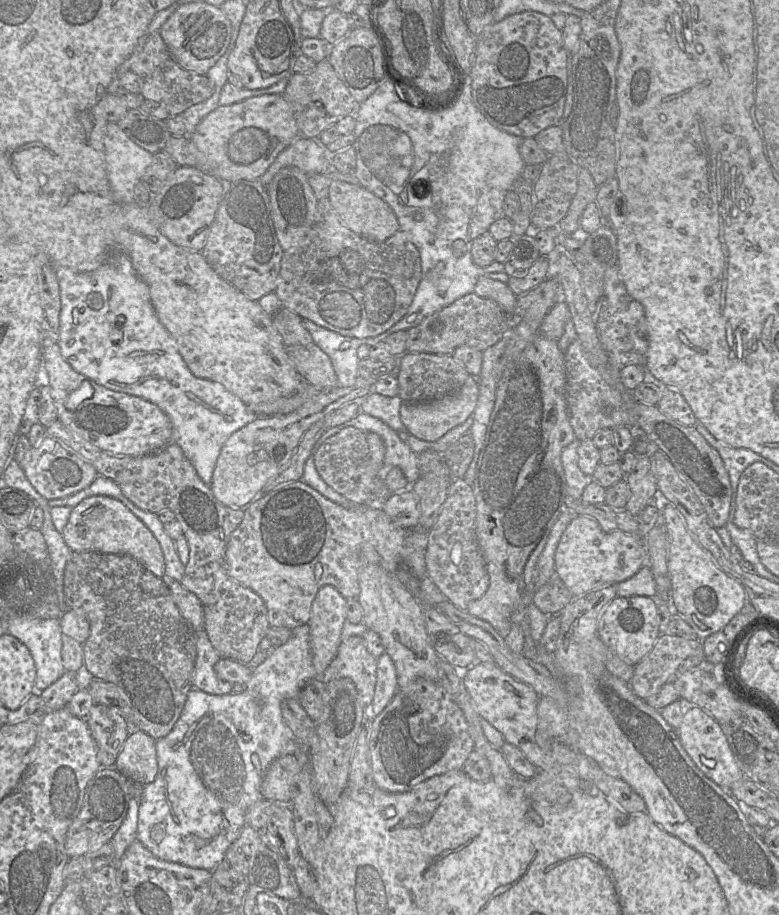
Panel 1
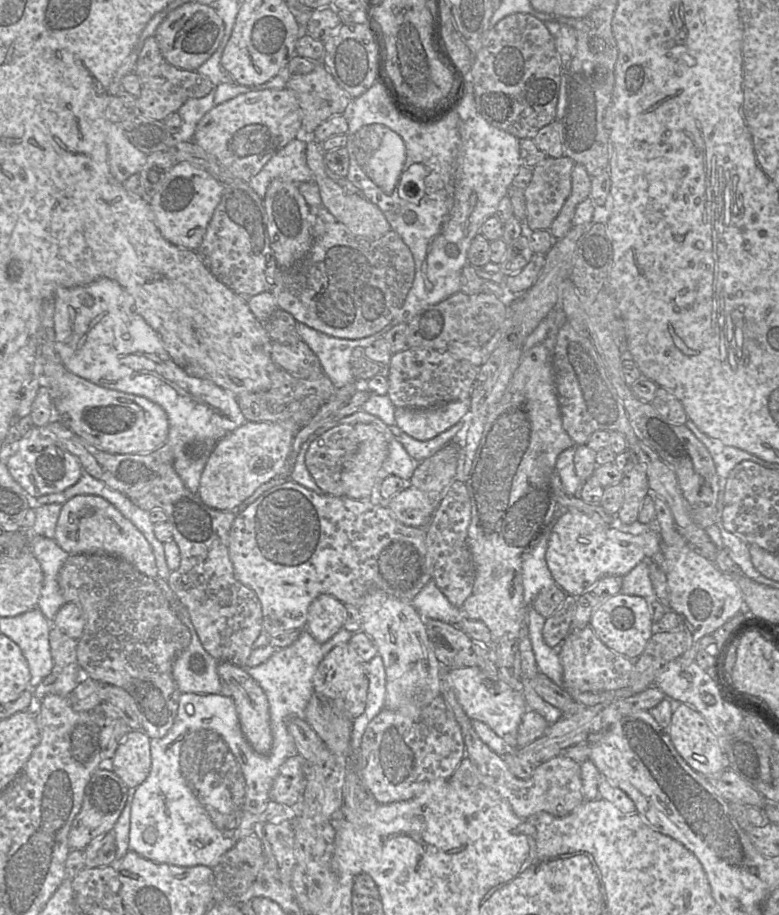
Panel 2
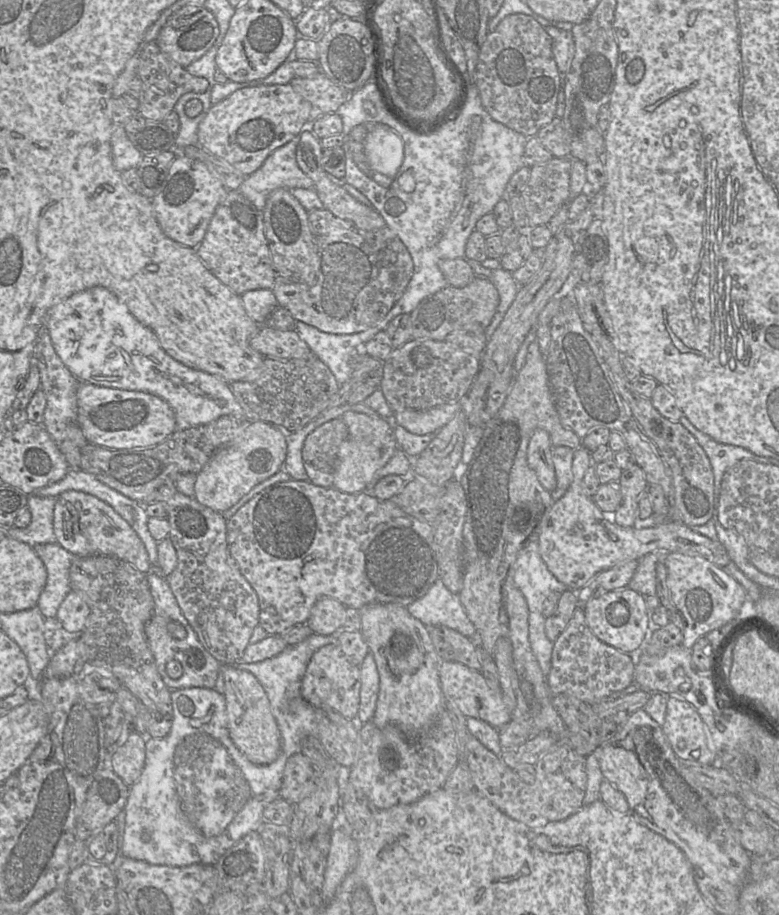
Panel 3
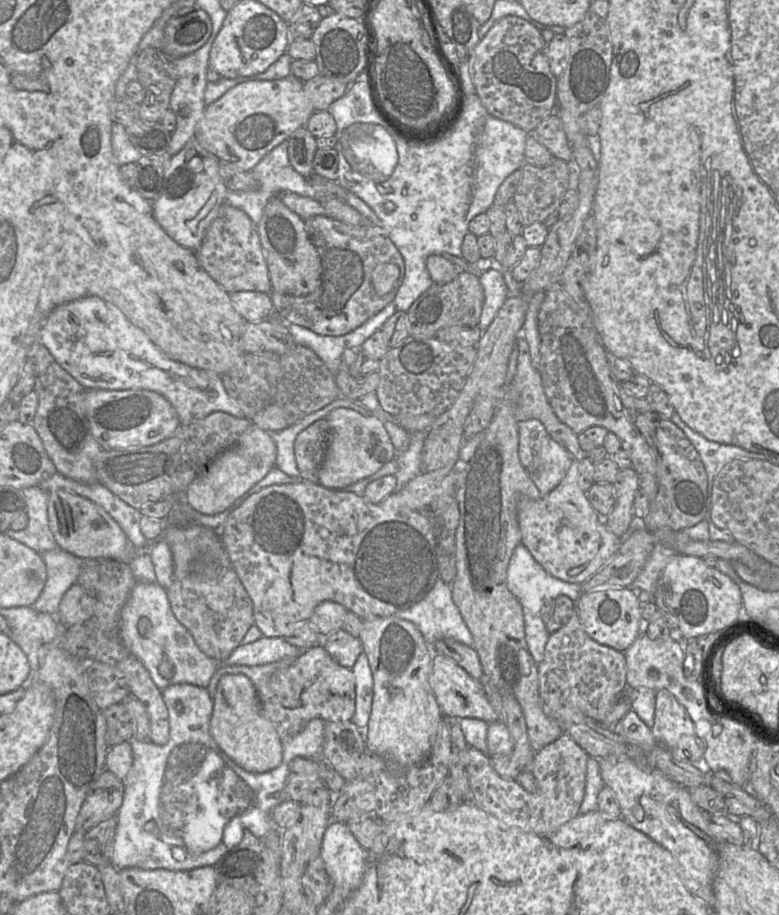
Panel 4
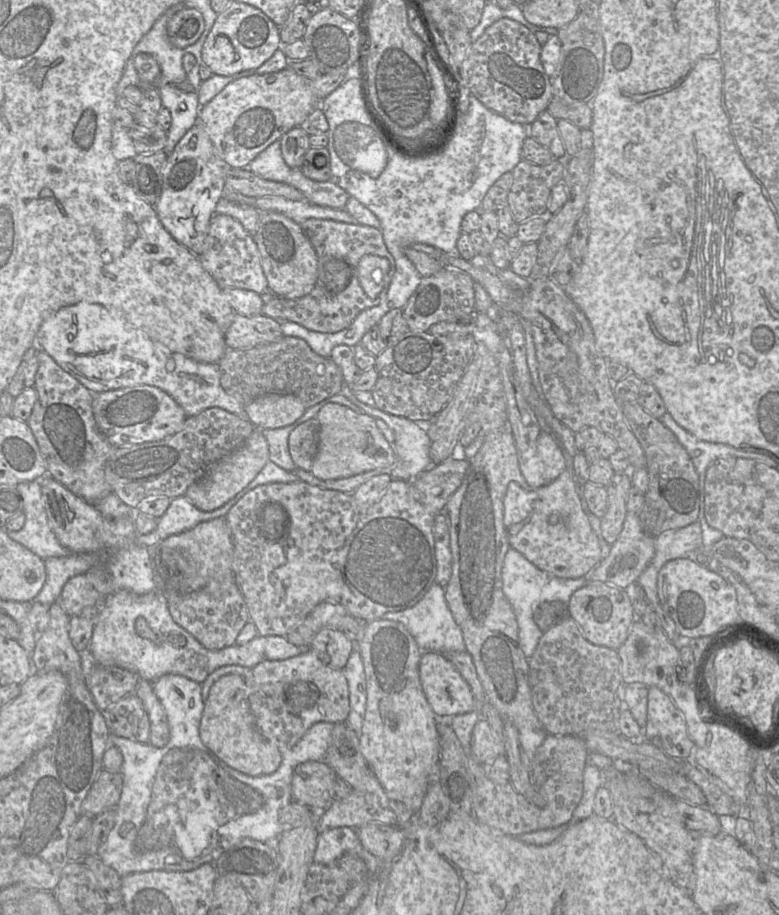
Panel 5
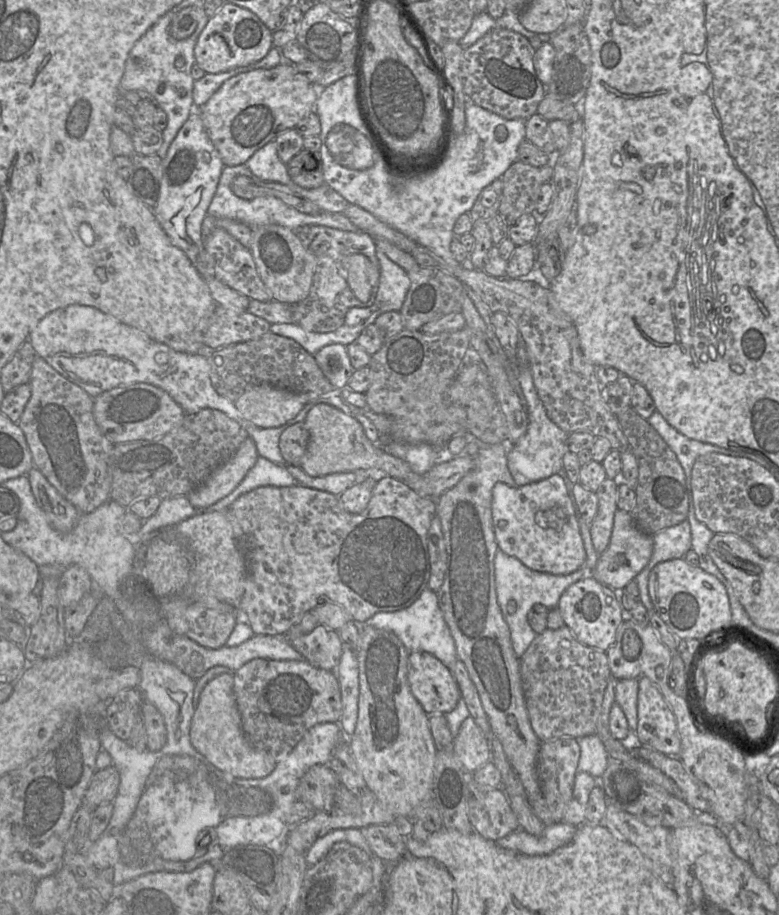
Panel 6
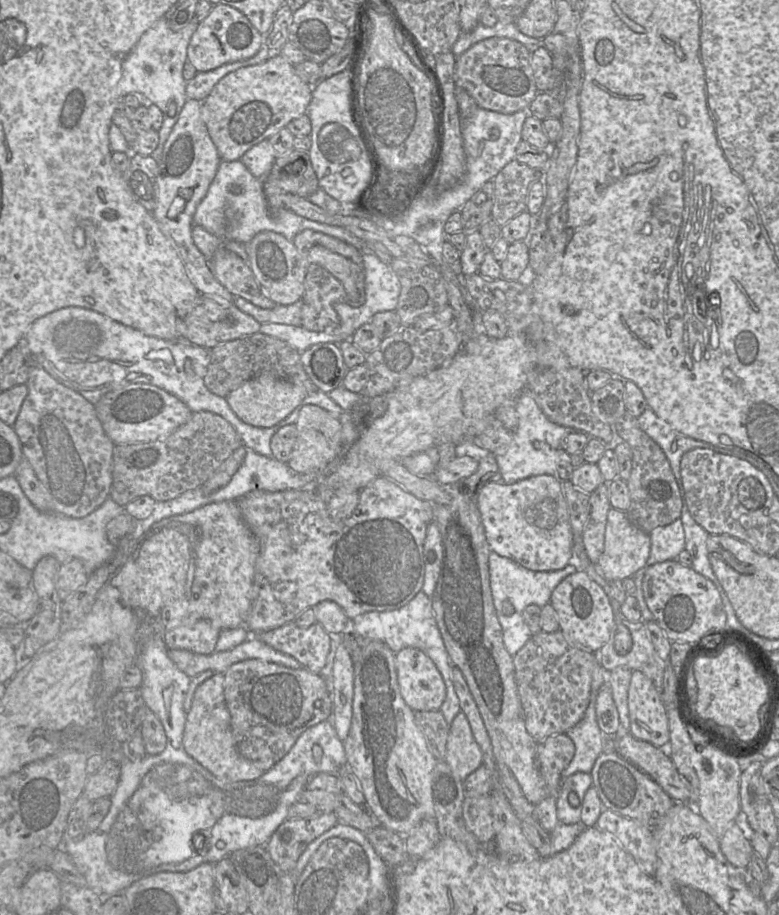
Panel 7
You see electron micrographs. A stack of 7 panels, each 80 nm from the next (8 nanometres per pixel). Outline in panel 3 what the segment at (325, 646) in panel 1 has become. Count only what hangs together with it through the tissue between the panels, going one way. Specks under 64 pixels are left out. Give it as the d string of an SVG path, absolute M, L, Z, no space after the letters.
M322 597L314 604L306 624L317 635L336 634L343 629L346 608L334 598Z

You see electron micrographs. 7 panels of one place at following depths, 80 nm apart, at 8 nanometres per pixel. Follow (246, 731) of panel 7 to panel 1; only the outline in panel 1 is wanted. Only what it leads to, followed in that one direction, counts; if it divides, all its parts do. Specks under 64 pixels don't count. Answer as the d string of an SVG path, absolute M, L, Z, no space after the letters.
M351 636L345 640L342 640L338 648L337 654L334 657L334 659L331 661L330 665L327 667L327 669L323 672L321 676L317 676L317 677L320 677L321 681L325 683L338 678L351 679L354 682L356 689L361 697L363 706L367 707L371 705L371 702L374 696L375 685L377 680L377 658L372 656L367 651L367 648L365 646L365 642L362 636Z

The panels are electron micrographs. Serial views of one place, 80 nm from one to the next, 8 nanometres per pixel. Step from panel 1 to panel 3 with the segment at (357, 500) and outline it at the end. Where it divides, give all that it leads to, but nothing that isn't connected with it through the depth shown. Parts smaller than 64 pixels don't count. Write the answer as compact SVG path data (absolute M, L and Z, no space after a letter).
M341 418L320 425L306 437L302 458L312 484L333 488L339 447L347 437L348 428Z

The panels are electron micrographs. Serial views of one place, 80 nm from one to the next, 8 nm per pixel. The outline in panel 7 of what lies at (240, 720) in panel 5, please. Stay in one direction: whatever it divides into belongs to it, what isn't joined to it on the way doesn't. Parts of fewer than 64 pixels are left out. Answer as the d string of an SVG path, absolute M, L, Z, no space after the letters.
M214 674L200 684L187 713L182 746L185 752L222 782L254 780L265 772L242 757L235 745L231 716L224 695L224 674Z

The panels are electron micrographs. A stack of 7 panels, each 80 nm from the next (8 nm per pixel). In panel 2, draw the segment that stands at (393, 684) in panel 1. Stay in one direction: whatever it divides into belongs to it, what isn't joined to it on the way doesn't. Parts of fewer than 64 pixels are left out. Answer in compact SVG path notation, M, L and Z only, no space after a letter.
M379 654L366 663L366 668L369 687L364 715L370 721L385 708L386 672Z

